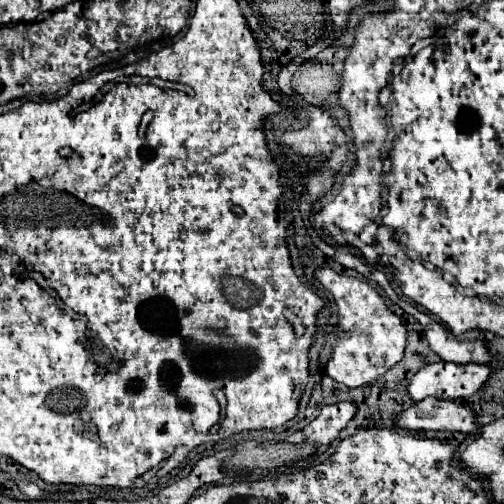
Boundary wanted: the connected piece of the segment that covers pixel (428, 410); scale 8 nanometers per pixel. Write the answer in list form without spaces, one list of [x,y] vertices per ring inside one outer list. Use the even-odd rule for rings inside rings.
[[[422,399],[410,409],[398,415],[396,425],[402,429],[422,429],[422,431],[462,431],[480,435],[474,411],[456,401],[444,399]]]

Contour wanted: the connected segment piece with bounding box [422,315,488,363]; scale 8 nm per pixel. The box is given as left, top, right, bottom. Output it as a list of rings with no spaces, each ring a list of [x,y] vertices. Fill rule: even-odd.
[[[424,315],[424,327],[430,341],[430,347],[442,361],[452,363],[488,363],[488,349],[482,341],[460,341],[456,339],[442,323]]]

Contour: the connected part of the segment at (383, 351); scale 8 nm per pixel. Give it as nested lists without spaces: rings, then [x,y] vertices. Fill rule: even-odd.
[[[318,269],[316,279],[334,295],[342,329],[332,359],[326,365],[326,375],[350,389],[376,381],[402,359],[406,347],[406,325],[386,307],[382,295],[366,281],[340,275],[332,269]]]

